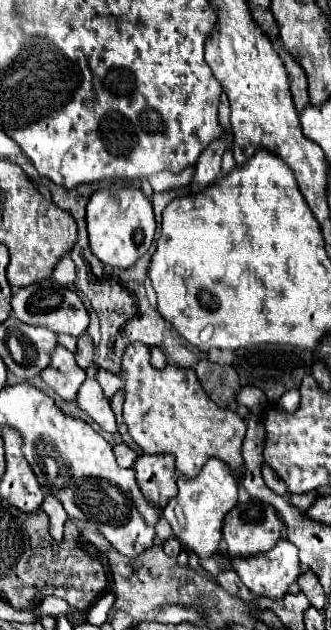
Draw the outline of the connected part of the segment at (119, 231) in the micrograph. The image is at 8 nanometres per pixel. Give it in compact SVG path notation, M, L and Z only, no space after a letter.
M125 187L125 189L105 189L93 193L87 203L87 231L89 245L93 255L109 265L109 267L131 267L147 249L151 247L155 235L155 215L149 199L141 193L141 189Z

